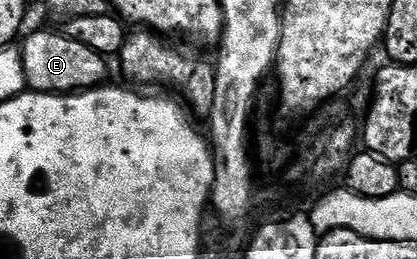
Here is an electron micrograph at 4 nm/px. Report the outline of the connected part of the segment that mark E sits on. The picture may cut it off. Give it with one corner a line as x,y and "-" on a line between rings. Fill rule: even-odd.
35,32
21,44
26,87
33,92
48,94
78,94
100,87
106,81
103,79
107,76
108,61
89,50
89,46
81,46
81,42
73,42
68,36
55,32

